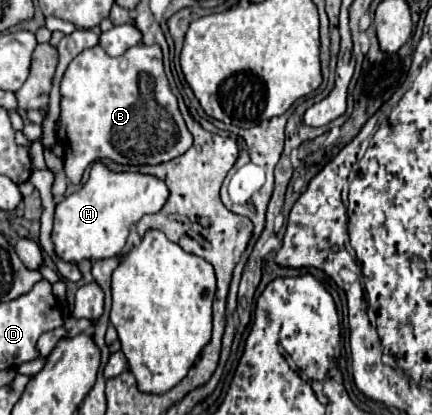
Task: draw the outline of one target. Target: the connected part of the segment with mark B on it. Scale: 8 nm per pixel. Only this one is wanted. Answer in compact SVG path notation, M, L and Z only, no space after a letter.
M136 44L128 48L122 56L112 58L102 46L88 48L80 52L64 72L60 82L62 94L62 112L60 112L60 130L58 144L64 148L64 170L72 184L82 180L84 170L102 158L110 158L120 164L160 164L172 158L178 158L192 146L192 134L188 132L182 114L178 110L176 96L168 86L168 78L162 66L160 46Z

